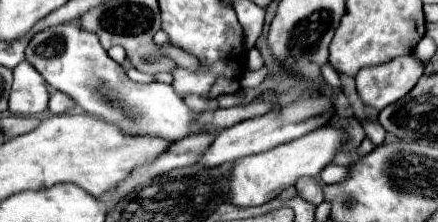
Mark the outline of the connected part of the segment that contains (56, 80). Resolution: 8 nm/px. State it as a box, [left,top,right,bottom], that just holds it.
[26,23,272,143]

